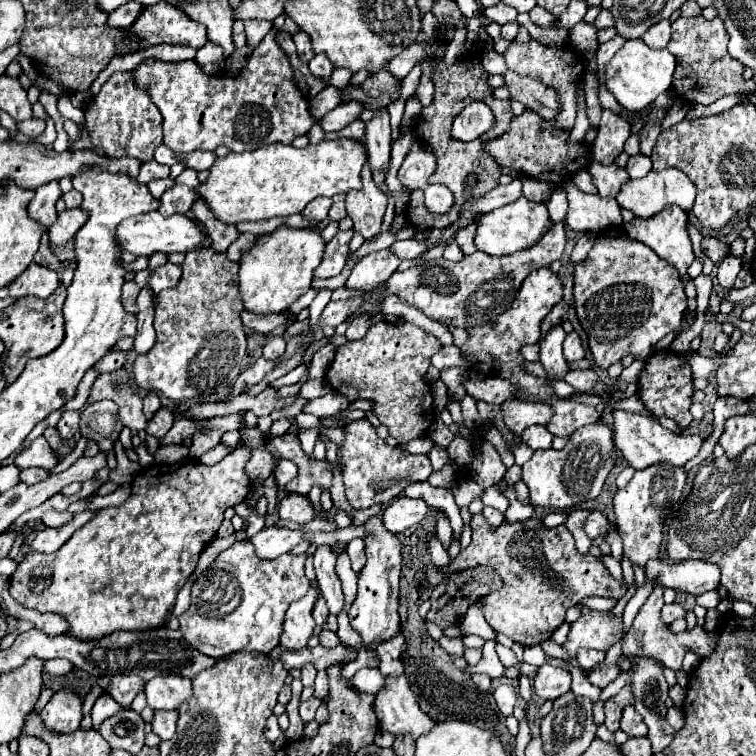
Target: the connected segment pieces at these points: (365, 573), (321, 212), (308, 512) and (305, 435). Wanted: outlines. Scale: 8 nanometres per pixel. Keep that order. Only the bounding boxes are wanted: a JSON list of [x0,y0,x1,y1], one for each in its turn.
[[348,515,402,653],[302,197,332,221],[278,495,314,523],[298,427,319,458]]

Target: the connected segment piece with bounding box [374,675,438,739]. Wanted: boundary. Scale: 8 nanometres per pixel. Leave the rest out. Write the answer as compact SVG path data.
M404 675L396 679L386 677L386 687L376 693L374 711L378 715L380 727L392 735L412 735L414 739L418 739L438 725L438 721L428 717L418 707Z

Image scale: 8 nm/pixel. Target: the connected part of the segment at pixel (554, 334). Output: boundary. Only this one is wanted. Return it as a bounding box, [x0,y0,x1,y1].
[540,325,568,379]

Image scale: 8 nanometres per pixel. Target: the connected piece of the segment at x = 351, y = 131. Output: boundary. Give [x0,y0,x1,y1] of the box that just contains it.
[326,119,364,141]

